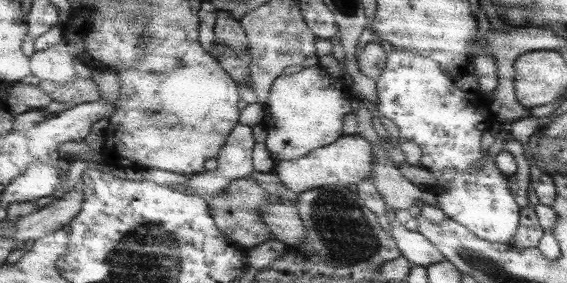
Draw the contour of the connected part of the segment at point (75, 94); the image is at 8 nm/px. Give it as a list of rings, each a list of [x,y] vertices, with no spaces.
[[[78,78],[78,82],[72,82],[70,86],[62,86],[58,82],[40,82],[38,84],[46,94],[50,94],[54,98],[54,102],[64,104],[66,108],[74,108],[78,104],[84,102],[98,102],[102,100],[102,88],[96,84],[96,80],[82,80]]]

